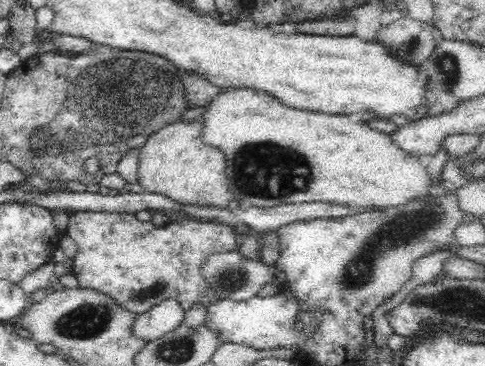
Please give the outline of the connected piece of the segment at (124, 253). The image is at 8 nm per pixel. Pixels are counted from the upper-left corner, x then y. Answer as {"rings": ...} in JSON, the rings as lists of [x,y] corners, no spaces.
{"rings":[[[72,212],[69,214],[68,228],[65,232],[77,245],[73,258],[72,273],[76,276],[80,288],[92,288],[96,292],[112,296],[122,308],[134,314],[142,314],[150,307],[171,298],[178,302],[184,311],[199,304],[208,308],[209,304],[218,301],[216,292],[208,288],[202,277],[202,264],[208,254],[222,254],[236,250],[238,243],[234,228],[217,222],[200,222],[185,218],[182,222],[168,223],[156,228],[151,222],[140,222],[134,214],[118,212]]]}

